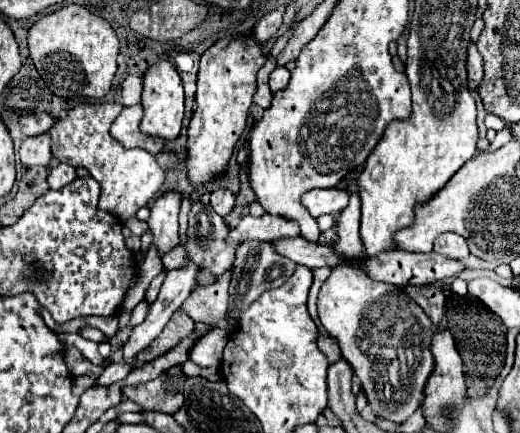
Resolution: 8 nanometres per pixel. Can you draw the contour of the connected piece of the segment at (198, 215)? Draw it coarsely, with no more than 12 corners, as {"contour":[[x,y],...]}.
{"contour":[[208,202],[188,214],[186,254],[220,276],[232,270],[236,244]]}

